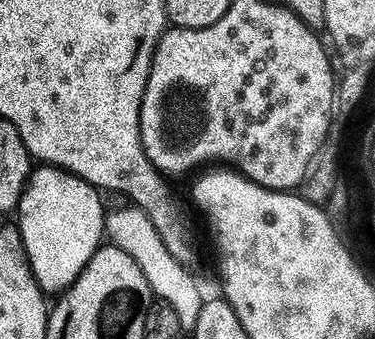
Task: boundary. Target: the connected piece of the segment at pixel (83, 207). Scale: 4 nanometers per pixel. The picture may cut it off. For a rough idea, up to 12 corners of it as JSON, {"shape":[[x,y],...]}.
{"shape":[[39,164],[16,210],[43,293],[103,244],[93,185]]}

